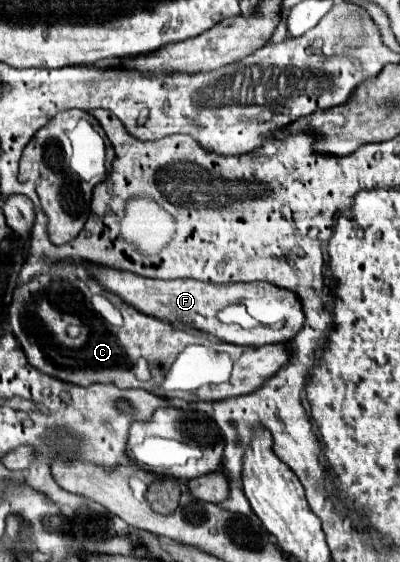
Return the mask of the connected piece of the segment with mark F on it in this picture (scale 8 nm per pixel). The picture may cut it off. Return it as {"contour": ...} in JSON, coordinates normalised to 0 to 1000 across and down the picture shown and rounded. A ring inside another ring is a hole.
{"contour":[[[215,470],[215,480],[235,488],[235,495],[270,512],[275,520],[295,523],[315,541],[335,544],[340,552],[375,559],[400,569],[420,573],[450,573],[460,580],[475,580],[485,587],[515,591],[525,598],[540,598],[555,609],[595,612],[595,616],[660,616],[660,612],[710,612],[725,601],[745,594],[745,584],[760,577],[760,559],[745,530],[735,520],[690,512],[665,502],[635,502],[635,505],[520,505],[520,502],[495,502],[495,498],[380,498],[380,495],[355,495],[325,484],[245,473],[245,470]],[[575,541],[610,541],[620,559],[665,577],[660,584],[625,584],[610,587],[600,580],[575,580],[545,569],[545,555]],[[690,573],[710,573],[705,584],[680,587],[675,580]]]}

